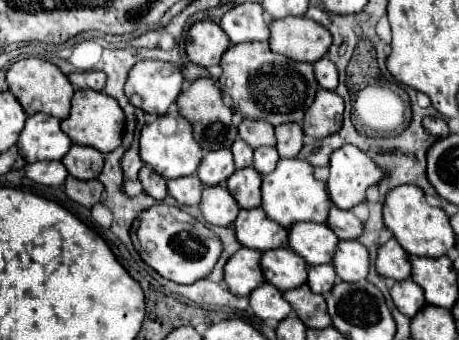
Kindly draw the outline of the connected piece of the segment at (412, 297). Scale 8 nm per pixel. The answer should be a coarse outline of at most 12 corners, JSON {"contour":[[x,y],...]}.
{"contour":[[396,282],[390,296],[412,318],[426,302],[416,282]]}

